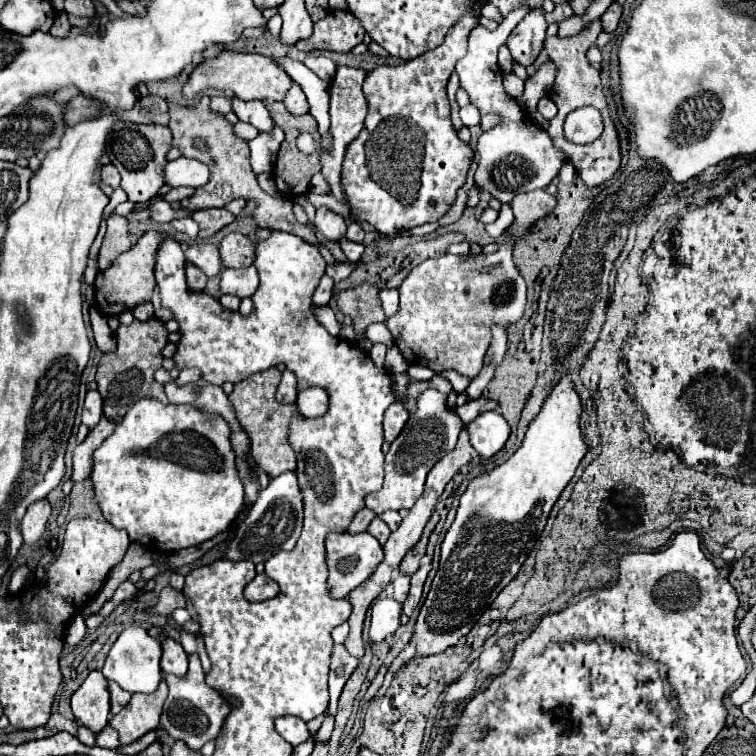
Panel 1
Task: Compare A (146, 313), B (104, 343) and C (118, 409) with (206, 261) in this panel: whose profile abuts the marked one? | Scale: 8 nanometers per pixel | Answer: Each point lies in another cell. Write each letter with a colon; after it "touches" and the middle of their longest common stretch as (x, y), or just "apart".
A: apart
B: apart
C: apart

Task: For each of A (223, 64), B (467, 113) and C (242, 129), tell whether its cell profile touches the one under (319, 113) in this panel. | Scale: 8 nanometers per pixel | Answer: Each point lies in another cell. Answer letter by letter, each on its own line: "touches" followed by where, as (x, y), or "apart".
A: touches (287, 73)
B: apart
C: apart

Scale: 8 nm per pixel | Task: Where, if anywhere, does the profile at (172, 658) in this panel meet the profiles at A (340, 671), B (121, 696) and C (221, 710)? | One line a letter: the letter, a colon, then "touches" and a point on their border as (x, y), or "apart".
A: apart
B: apart
C: touches (180, 675)

